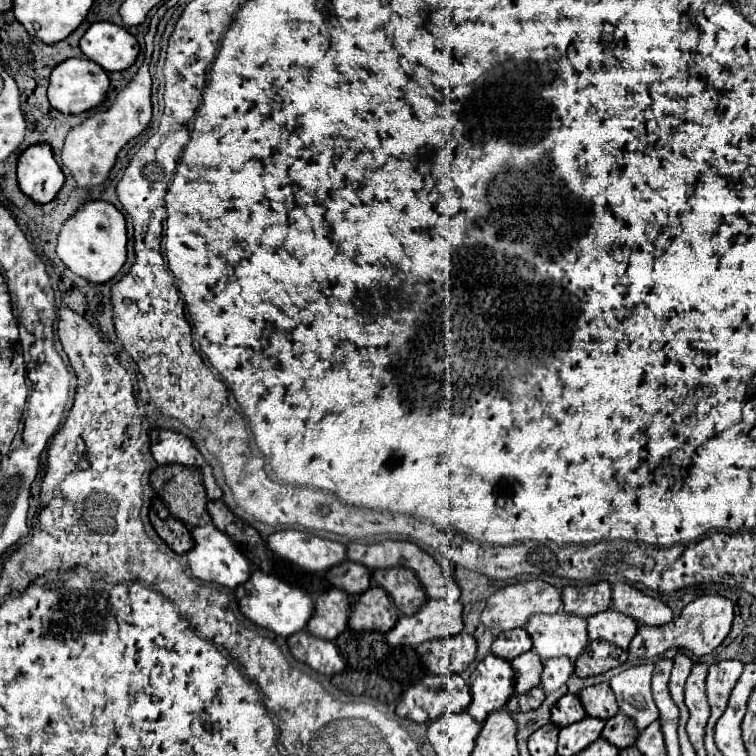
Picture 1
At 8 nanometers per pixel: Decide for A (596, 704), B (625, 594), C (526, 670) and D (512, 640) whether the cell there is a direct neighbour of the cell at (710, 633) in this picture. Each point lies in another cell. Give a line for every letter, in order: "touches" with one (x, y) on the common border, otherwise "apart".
A: apart
B: touches (657, 624)
C: apart
D: apart

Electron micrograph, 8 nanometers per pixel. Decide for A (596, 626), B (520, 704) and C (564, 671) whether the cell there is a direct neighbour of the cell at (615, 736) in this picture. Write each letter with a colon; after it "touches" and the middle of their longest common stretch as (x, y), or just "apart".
A: apart
B: apart
C: apart

